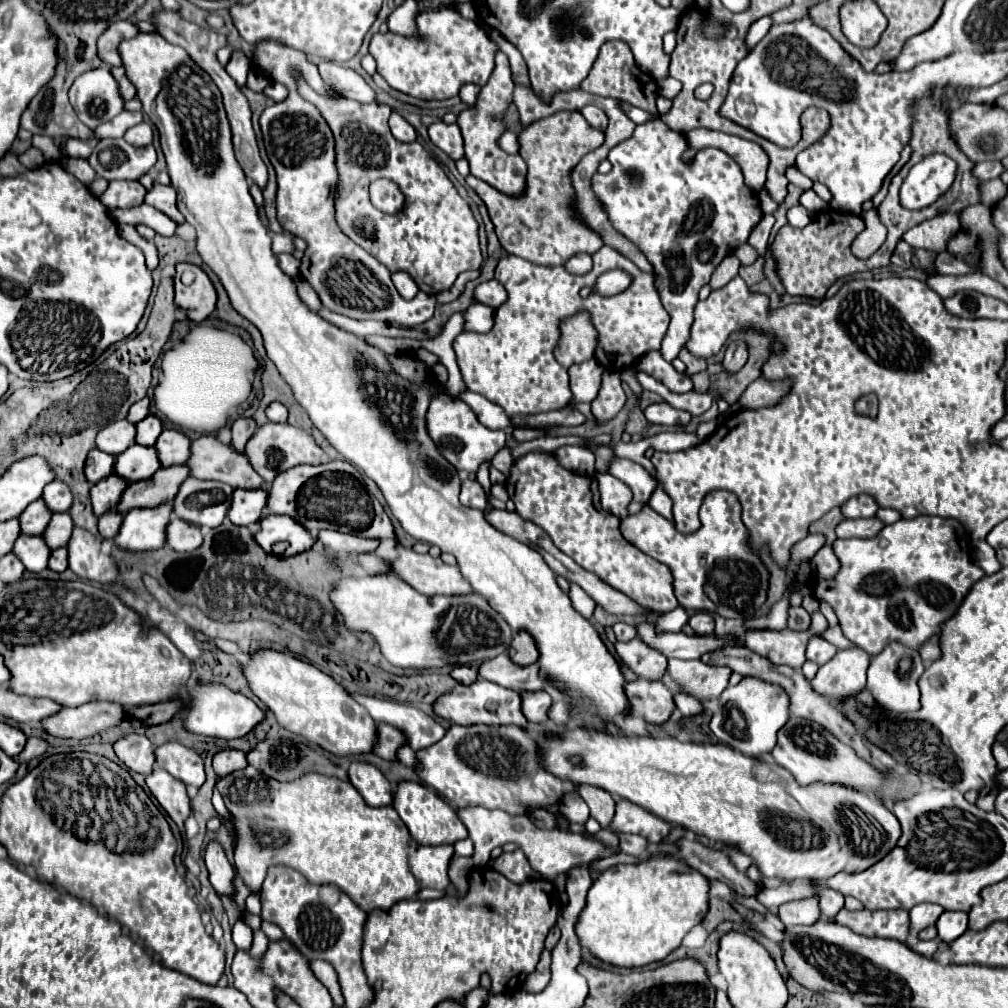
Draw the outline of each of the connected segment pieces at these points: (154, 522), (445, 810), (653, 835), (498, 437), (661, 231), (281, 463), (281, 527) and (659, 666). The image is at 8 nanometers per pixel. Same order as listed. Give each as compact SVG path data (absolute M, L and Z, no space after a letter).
M164 503L154 509L134 509L124 515L122 527L114 537L114 545L126 551L156 551L166 543L166 525L172 507Z
M402 781L394 795L392 805L402 821L406 823L410 835L422 843L422 845L444 845L444 843L456 843L458 839L466 839L466 827L462 827L462 821L456 817L458 813L432 789L416 783L416 781Z
M620 799L616 803L616 815L608 831L642 835L650 843L662 843L670 835L672 827L668 823L662 823L660 819L654 819L650 811L642 811L642 807L634 807L634 803Z
M442 391L434 393L430 399L430 407L426 411L426 431L430 439L434 439L434 445L438 451L442 451L442 457L450 461L458 471L476 473L482 461L488 461L494 457L498 449L506 445L506 433L502 429L488 429L484 427L470 405L466 405L462 399L454 399Z
M652 119L636 125L634 135L610 151L612 171L608 175L596 173L592 177L592 191L600 201L604 213L608 215L612 227L618 229L618 233L622 233L626 239L630 239L638 249L642 249L646 259L654 267L654 287L664 309L672 317L660 349L662 357L670 363L678 357L678 351L688 341L700 287L710 281L712 271L726 255L734 253L742 243L746 243L750 231L762 217L758 195L744 185L742 171L732 157L728 157L720 149L706 147L700 149L690 163L686 163L682 161L682 155L686 151L688 141L682 133L672 131L660 119Z
M266 423L264 427L260 427L250 441L246 443L246 457L250 459L250 465L254 467L254 471L258 471L258 475L262 475L264 481L272 481L280 471L286 471L290 467L296 467L300 463L306 465L320 465L322 463L322 449L316 445L316 441L302 429L292 427L288 423L284 425L276 425L276 423Z
M268 515L260 521L260 531L254 533L254 541L266 551L270 553L270 547L274 543L286 541L286 555L298 555L302 551L306 551L308 547L312 547L316 543L314 537L310 537L310 533L296 523L294 519L286 517L286 515Z
M632 639L628 643L616 643L616 651L620 659L638 675L652 681L660 681L666 673L668 659L662 651L648 647L640 639Z

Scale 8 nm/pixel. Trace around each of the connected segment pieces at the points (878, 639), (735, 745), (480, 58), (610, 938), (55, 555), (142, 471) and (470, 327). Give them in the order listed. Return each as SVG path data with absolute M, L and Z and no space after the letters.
M926 515L900 519L894 525L886 525L872 539L836 539L834 553L840 561L836 577L828 581L820 579L812 595L834 609L844 637L868 655L878 655L890 641L896 639L912 649L918 649L932 633L940 631L940 623L956 613L968 589L984 575L984 571L970 559L968 533L962 531L956 519L944 517Z
M744 677L738 685L726 687L720 695L720 707L714 711L710 729L712 733L732 749L748 757L758 757L770 753L776 745L778 729L788 721L790 715L790 697L782 687L766 683L758 677Z
M440 7L438 11L418 13L416 27L416 37L388 31L384 35L376 33L370 39L370 55L376 59L376 71L392 89L432 101L456 97L466 83L486 85L494 69L498 45L476 21L464 19L456 7Z
M672 855L638 865L612 865L588 889L584 911L576 921L576 935L582 949L614 967L632 969L662 961L704 919L708 891L708 879Z
M60 547L60 549L54 549L52 553L50 553L50 559L48 559L48 569L52 569L52 571L56 571L56 573L62 573L62 571L66 571L66 567L68 567L68 559L66 559L66 547Z
M130 445L126 451L116 455L114 463L114 473L122 475L128 483L140 481L140 479L150 479L160 469L160 461L156 457L154 447L142 447L142 445Z
M474 303L464 311L464 331L472 333L486 333L492 329L494 309L482 303Z

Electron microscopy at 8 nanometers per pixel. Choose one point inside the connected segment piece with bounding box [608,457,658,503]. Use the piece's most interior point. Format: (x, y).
(642, 484)

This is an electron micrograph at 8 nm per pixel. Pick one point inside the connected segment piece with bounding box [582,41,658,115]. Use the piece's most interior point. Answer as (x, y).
(614, 74)

